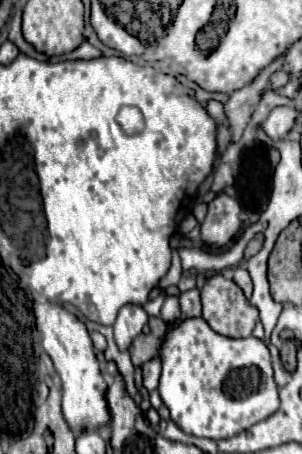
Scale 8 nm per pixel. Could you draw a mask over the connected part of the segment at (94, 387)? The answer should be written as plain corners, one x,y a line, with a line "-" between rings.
34,303
34,313
36,325
44,337
44,351
50,355
54,369
62,381
62,413
68,427
74,433
80,433
82,429
104,427
110,421
110,411
106,403
108,385
100,373
100,365
88,329
58,303

